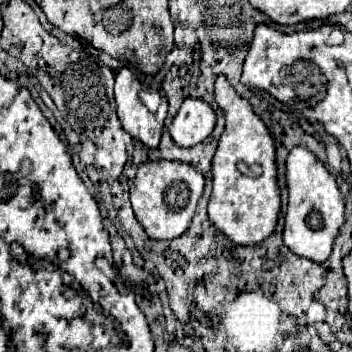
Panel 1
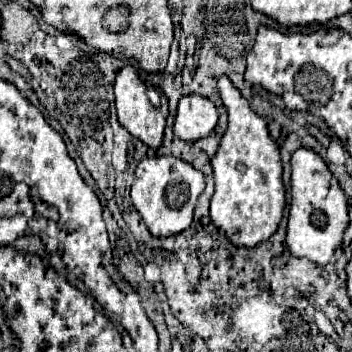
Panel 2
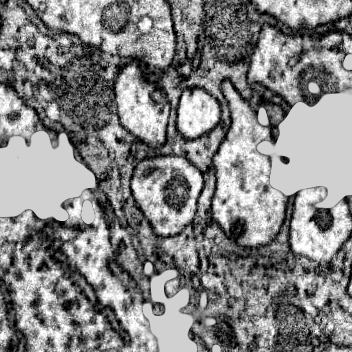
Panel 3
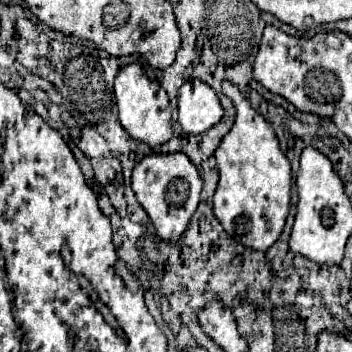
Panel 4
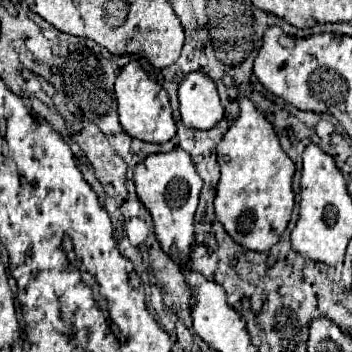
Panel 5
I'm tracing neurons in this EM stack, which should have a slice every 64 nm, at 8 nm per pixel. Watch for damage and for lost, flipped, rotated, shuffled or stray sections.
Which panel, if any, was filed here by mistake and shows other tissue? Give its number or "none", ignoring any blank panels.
none

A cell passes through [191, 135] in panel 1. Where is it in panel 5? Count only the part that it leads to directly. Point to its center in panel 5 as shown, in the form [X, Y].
[201, 108]

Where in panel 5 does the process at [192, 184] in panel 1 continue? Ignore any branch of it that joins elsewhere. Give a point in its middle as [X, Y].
[167, 183]

